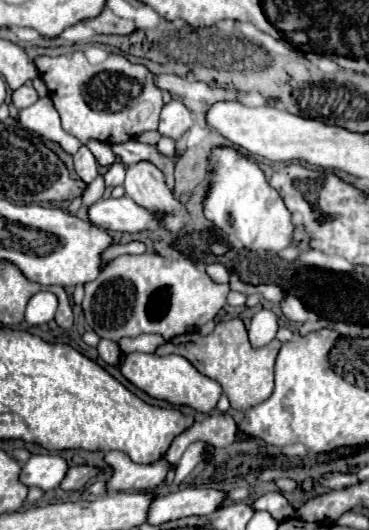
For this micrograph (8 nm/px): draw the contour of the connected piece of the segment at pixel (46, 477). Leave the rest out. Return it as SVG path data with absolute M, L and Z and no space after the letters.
M32 455L26 463L22 463L20 483L26 487L50 491L60 485L66 469L66 461L60 455Z

